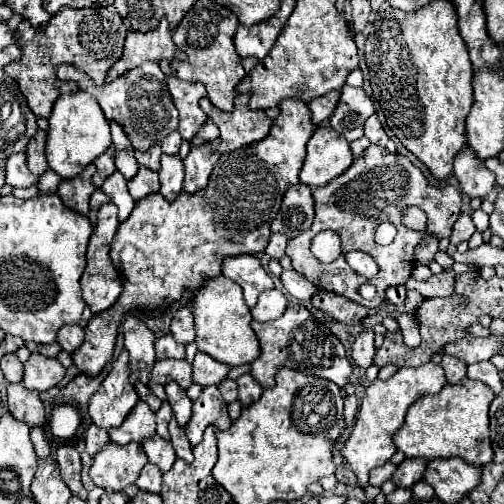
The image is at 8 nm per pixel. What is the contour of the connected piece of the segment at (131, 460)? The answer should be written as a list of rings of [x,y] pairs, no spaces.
[[[110,441],[94,455],[90,477],[107,492],[124,491],[128,485],[136,483],[146,461],[148,457],[140,443],[132,441],[128,445],[116,445]]]

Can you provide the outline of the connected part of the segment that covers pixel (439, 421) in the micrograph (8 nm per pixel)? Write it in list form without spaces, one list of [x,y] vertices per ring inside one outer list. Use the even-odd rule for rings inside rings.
[[[464,379],[458,385],[444,385],[438,395],[422,397],[406,411],[404,425],[394,433],[392,441],[406,457],[438,459],[462,457],[472,465],[486,465],[492,461],[488,407],[494,393],[480,381]]]

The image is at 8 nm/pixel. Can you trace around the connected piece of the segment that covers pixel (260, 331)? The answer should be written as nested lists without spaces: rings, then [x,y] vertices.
[[[288,303],[284,315],[276,321],[268,321],[268,323],[252,321],[252,329],[260,341],[260,357],[256,359],[256,363],[252,363],[252,375],[258,379],[262,387],[268,387],[268,383],[264,382],[280,367],[288,367],[306,375],[324,377],[340,387],[348,383],[352,365],[346,357],[342,343],[302,303]]]

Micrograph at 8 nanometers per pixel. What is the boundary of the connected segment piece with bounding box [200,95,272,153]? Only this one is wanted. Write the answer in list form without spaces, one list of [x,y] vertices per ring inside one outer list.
[[[236,95],[234,109],[230,113],[216,109],[208,97],[200,99],[200,107],[204,113],[218,125],[220,129],[220,153],[236,151],[238,147],[260,141],[268,135],[272,121],[266,117],[262,109],[250,109],[246,95]]]

